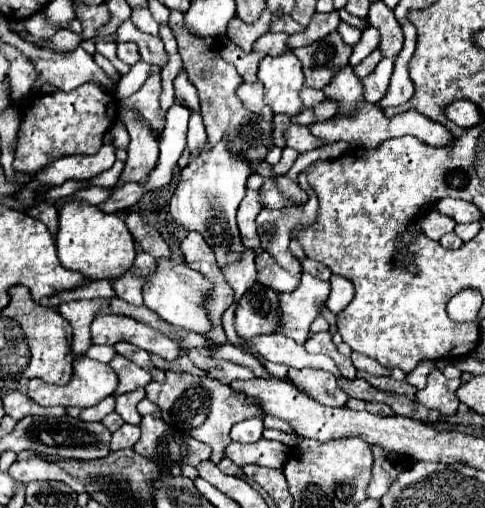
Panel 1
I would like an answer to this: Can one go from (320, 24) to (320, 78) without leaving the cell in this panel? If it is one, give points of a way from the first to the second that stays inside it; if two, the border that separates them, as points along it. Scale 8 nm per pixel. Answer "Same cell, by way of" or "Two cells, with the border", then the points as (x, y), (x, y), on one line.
Two cells, with the border (292, 50), (312, 45), (324, 39), (327, 35), (337, 32)

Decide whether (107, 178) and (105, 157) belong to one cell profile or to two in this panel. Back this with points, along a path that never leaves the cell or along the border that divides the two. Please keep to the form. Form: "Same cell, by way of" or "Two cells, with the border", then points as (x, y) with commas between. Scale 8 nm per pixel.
Two cells, with the border (86, 182), (89, 179), (92, 179), (93, 177), (99, 175), (99, 173), (102, 173), (103, 171), (110, 169), (115, 164), (116, 160)

